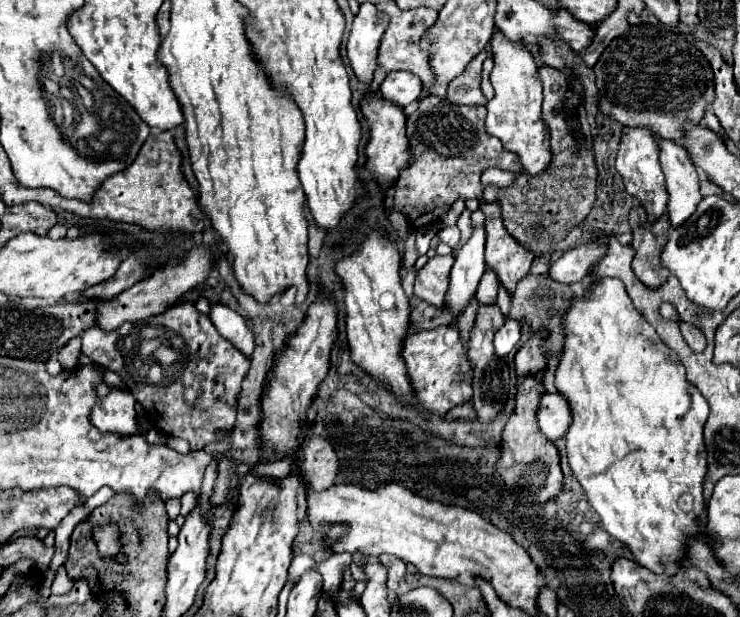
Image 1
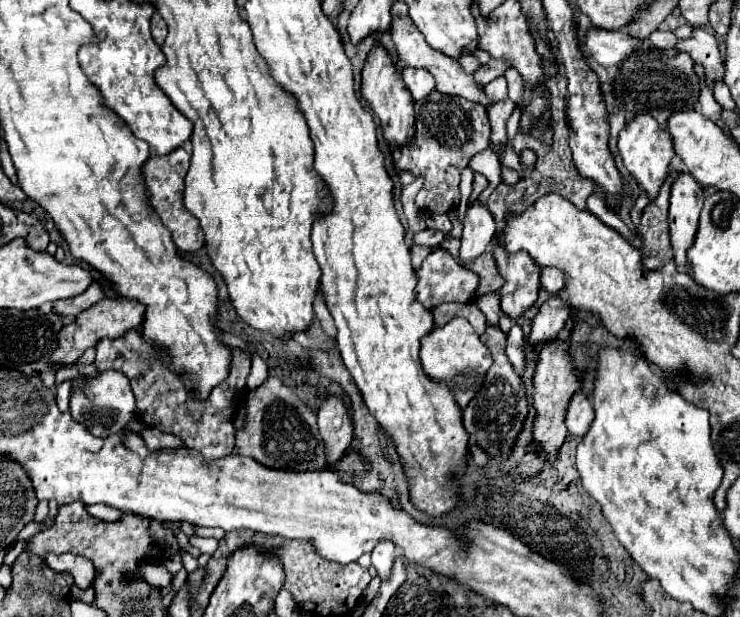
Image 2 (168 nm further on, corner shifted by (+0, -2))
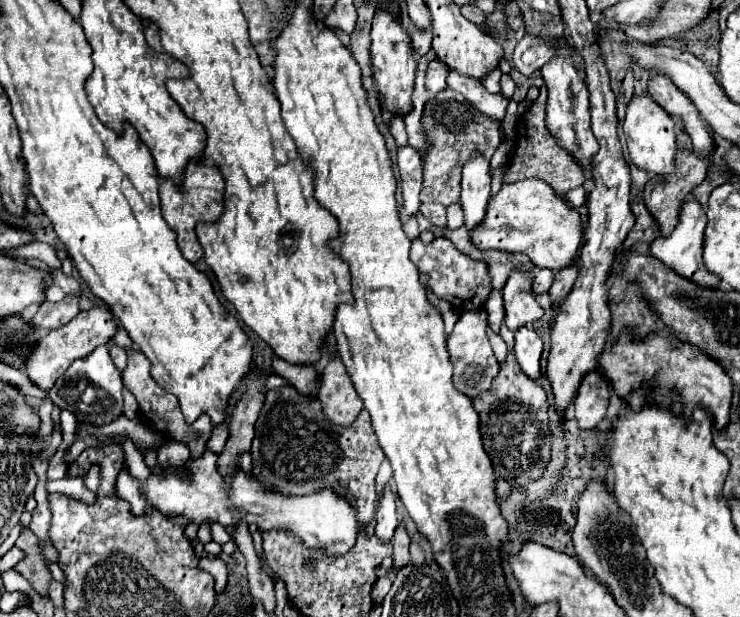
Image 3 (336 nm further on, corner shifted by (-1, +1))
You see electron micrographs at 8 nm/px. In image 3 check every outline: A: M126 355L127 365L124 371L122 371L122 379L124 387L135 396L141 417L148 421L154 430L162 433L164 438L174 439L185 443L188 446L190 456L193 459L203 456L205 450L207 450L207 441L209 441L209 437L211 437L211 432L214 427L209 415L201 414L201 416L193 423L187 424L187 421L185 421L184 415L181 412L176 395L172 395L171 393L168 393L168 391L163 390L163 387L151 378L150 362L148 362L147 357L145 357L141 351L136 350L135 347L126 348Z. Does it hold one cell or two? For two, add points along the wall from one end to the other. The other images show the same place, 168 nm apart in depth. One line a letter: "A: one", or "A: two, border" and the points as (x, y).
A: one

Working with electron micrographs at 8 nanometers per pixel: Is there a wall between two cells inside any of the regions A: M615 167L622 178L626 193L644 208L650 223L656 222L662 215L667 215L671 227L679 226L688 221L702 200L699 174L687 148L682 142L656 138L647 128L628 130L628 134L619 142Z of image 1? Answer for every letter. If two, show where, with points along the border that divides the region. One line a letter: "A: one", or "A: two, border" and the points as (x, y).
A: two, border (656, 138), (654, 142), (658, 148), (658, 163), (668, 194), (667, 214)

